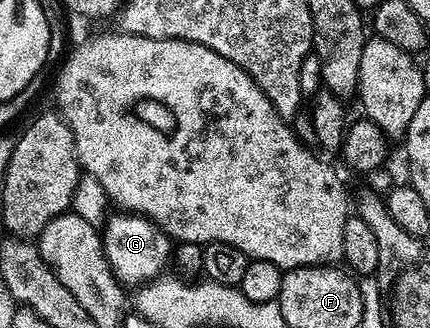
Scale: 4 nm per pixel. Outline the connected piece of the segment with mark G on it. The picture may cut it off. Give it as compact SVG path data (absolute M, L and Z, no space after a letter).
M114 211L107 216L101 230L102 246L108 263L123 287L141 287L163 276L162 268L172 261L172 241L166 233L137 213Z

